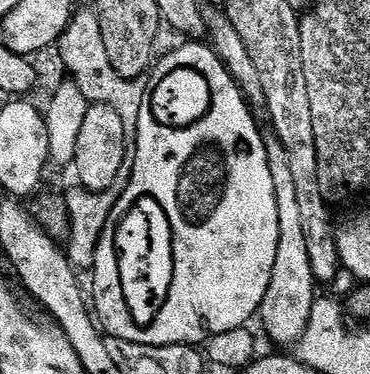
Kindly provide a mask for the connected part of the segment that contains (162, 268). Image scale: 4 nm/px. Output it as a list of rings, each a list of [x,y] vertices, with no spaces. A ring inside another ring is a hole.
[[[200,41],[190,42],[194,43],[167,52],[172,58],[168,67],[170,75],[162,85],[164,89],[150,96],[157,112],[174,113],[174,127],[186,127],[190,123],[187,91],[203,83],[212,90],[208,112],[197,123],[190,124],[188,131],[179,135],[176,129],[170,129],[164,137],[158,137],[158,126],[154,127],[152,141],[168,143],[168,151],[160,151],[164,157],[164,175],[156,175],[156,183],[148,189],[148,199],[154,208],[158,248],[168,246],[172,250],[172,259],[163,259],[160,253],[146,253],[146,257],[135,252],[126,253],[123,246],[126,235],[114,225],[105,228],[96,253],[96,280],[92,283],[92,291],[96,294],[95,314],[109,336],[142,346],[200,345],[209,337],[243,328],[247,319],[259,312],[260,303],[266,297],[279,247],[277,176],[272,175],[268,147],[260,136],[257,116],[252,114],[248,100],[227,75],[224,63],[211,46],[196,43]],[[174,81],[178,84],[176,90],[166,89],[172,87]]]

